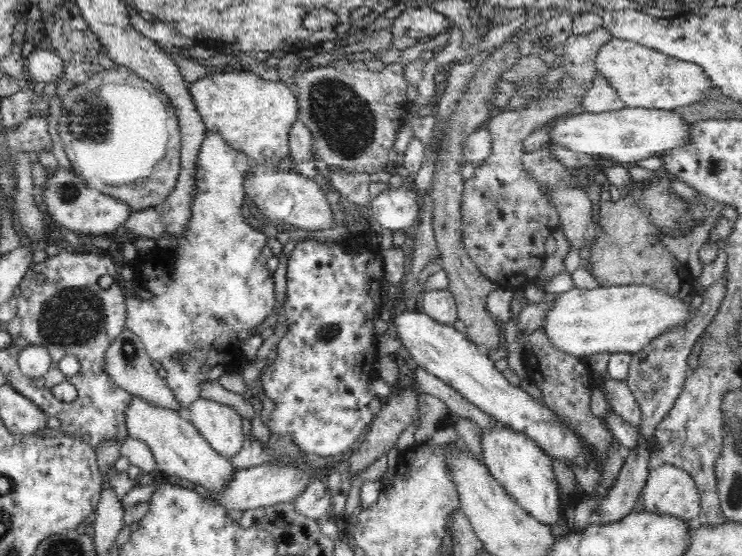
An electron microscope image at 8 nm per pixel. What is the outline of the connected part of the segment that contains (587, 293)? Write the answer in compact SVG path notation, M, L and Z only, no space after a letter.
M614 285L598 287L591 290L578 289L577 287L554 295L554 306L546 314L546 320L540 328L544 329L547 338L555 348L567 354L588 358L595 353L636 353L642 351L652 340L668 332L675 324L688 322L695 312L690 307L689 296L674 297L664 290L648 285Z

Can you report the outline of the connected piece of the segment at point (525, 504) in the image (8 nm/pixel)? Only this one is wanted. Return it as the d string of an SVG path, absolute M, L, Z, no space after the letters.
M497 422L494 429L482 432L481 447L482 461L490 475L530 516L546 525L561 522L564 504L552 469L554 466L550 457L534 441Z

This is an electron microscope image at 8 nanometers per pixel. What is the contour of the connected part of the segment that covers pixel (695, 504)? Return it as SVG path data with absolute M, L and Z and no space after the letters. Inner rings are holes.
M666 463L652 464L649 471L646 485L641 492L644 510L697 523L701 511L701 496L691 475Z

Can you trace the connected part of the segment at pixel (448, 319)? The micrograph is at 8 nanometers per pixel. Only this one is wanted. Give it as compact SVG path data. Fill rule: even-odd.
M447 288L424 291L420 309L442 324L453 325L457 319L457 304L454 295Z

